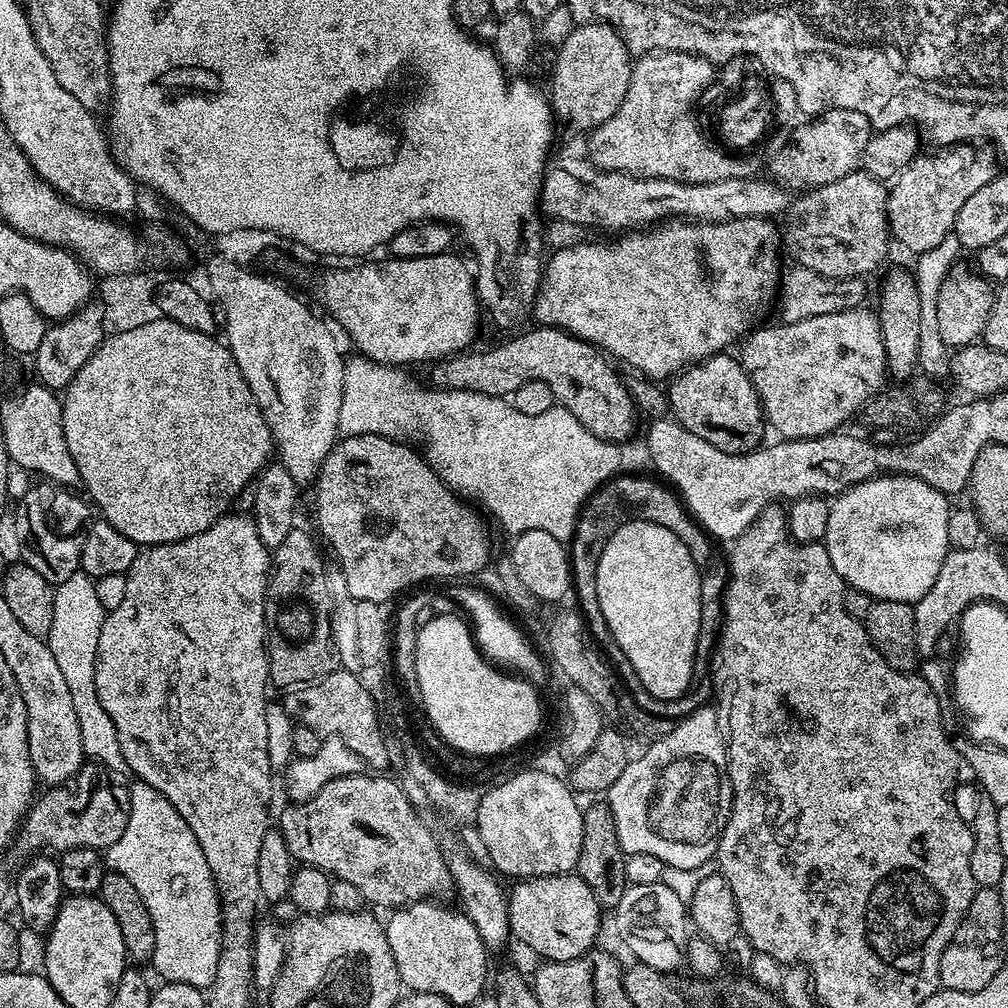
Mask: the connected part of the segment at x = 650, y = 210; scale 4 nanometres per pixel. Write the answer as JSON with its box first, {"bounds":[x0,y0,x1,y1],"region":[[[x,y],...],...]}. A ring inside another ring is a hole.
{"bounds":[541,156,792,230],"region":[[[564,156],[556,161],[555,160],[556,159],[553,159],[549,163],[549,166],[545,169],[545,174],[541,181],[541,207],[547,215],[548,213],[550,214],[549,217],[570,222],[572,225],[578,225],[581,228],[587,228],[587,226],[598,226],[600,228],[620,228],[616,230],[626,230],[629,228],[656,224],[669,218],[685,218],[703,223],[720,223],[723,220],[740,219],[742,217],[772,218],[775,217],[774,214],[780,213],[781,215],[782,213],[785,213],[791,205],[792,201],[791,195],[788,196],[787,194],[789,191],[770,178],[765,178],[765,180],[762,180],[758,178],[758,176],[751,176],[744,177],[742,179],[722,179],[718,182],[712,183],[686,184],[680,183],[674,179],[646,179],[644,177],[626,175],[624,172],[602,171],[600,168],[597,168],[597,166],[590,160],[582,156],[581,158],[576,156]]]}

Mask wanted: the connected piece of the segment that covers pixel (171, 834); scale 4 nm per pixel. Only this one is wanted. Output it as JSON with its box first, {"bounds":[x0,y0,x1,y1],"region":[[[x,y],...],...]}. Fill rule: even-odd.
{"bounds":[106,782,222,990],"region":[[[136,782],[129,787],[128,793],[130,794],[130,822],[126,822],[126,830],[122,830],[122,838],[118,838],[118,842],[114,842],[106,849],[107,867],[125,876],[134,885],[134,890],[138,890],[142,902],[146,902],[146,910],[150,910],[150,922],[154,922],[154,950],[150,964],[151,967],[156,967],[157,974],[161,976],[159,979],[164,982],[185,984],[207,990],[211,988],[214,974],[218,970],[218,958],[222,950],[222,918],[220,917],[220,893],[217,892],[216,883],[210,874],[210,866],[206,866],[206,854],[202,854],[202,846],[198,846],[198,838],[194,838],[194,830],[186,826],[186,818],[182,818],[182,814],[174,810],[172,803],[162,794],[158,794],[158,790],[154,790],[154,786]]]}

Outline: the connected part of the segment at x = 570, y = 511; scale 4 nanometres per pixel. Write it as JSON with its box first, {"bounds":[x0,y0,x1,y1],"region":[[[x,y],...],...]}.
{"bounds":[337,355,621,542],"region":[[[349,355],[344,361],[342,410],[338,410],[337,433],[341,437],[378,434],[387,440],[412,442],[420,432],[428,464],[440,479],[459,493],[477,496],[513,537],[521,536],[526,530],[546,530],[546,534],[561,542],[571,541],[586,501],[621,471],[620,452],[616,449],[619,447],[586,430],[570,410],[554,406],[546,410],[546,414],[522,414],[499,396],[465,388],[423,388],[404,372],[407,371],[400,366],[376,364],[367,356]]]}

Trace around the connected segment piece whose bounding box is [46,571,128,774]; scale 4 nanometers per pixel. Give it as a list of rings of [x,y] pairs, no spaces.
[[[78,571],[70,574],[66,582],[55,585],[55,590],[54,622],[46,639],[50,654],[54,654],[54,662],[58,662],[66,677],[66,687],[82,734],[82,750],[89,761],[106,766],[111,772],[127,773],[126,758],[122,758],[122,746],[118,746],[118,730],[114,730],[110,714],[106,714],[106,710],[102,710],[102,702],[98,702],[96,655],[98,634],[102,634],[106,613],[102,602],[98,602],[95,579]]]

